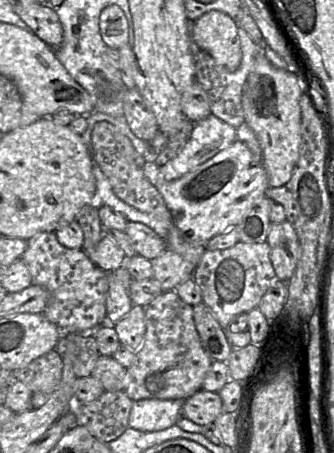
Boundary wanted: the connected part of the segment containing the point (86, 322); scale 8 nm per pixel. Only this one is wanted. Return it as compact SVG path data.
M40 232L27 240L27 248L20 259L31 274L32 285L40 285L49 292L49 301L42 314L61 332L89 333L89 331L94 331L106 323L108 272L96 266L83 249L66 248L59 243L54 232Z

